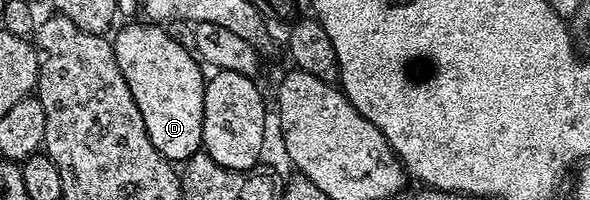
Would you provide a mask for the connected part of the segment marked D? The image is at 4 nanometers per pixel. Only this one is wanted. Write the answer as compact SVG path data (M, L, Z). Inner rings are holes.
M139 23L126 25L112 40L118 70L122 70L122 78L126 78L138 110L142 110L150 142L168 160L186 162L202 148L205 73L200 73L197 57L174 42L163 27Z

